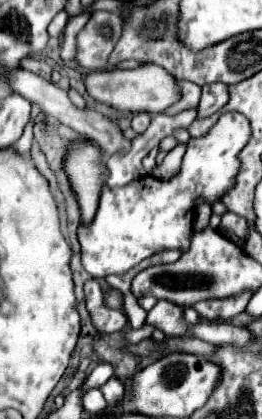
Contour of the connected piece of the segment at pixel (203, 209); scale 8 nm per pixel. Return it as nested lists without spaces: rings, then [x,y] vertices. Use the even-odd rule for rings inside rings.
[[[203,199],[197,201],[197,209],[195,219],[193,222],[193,230],[201,231],[209,226],[209,219],[212,214],[211,206],[205,203]]]

